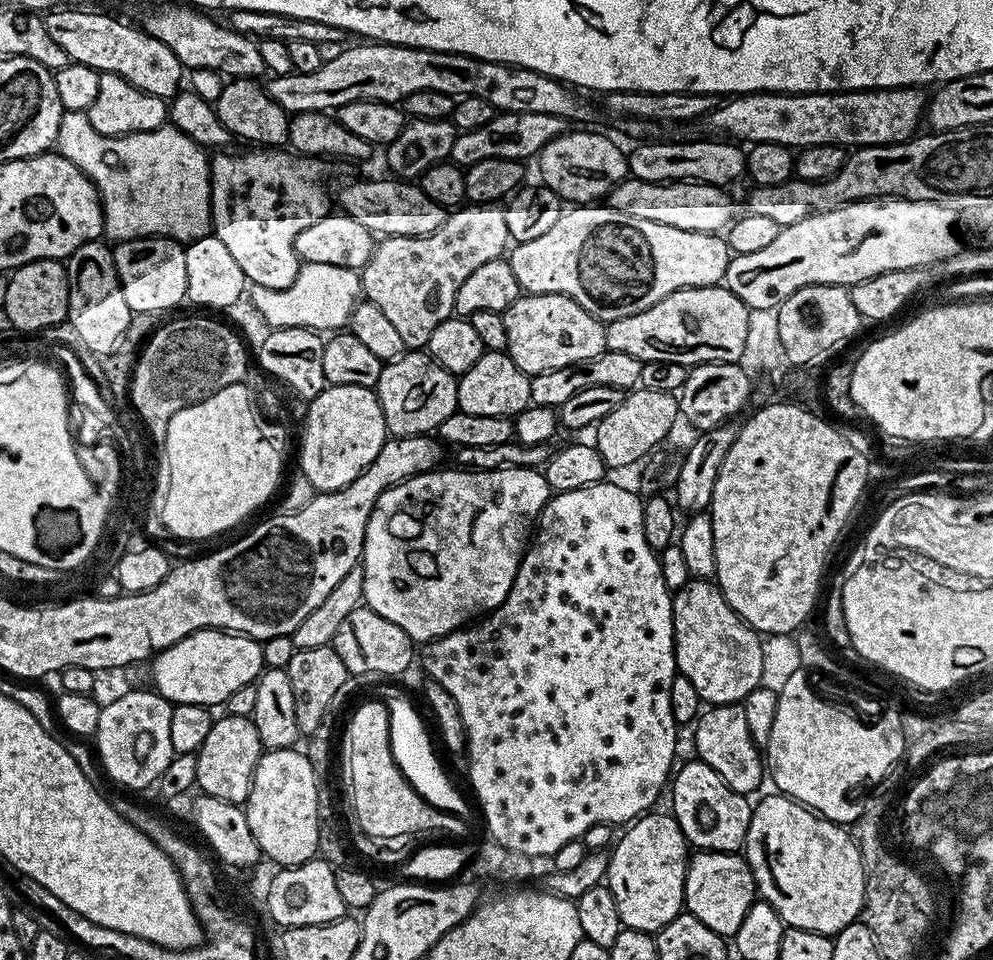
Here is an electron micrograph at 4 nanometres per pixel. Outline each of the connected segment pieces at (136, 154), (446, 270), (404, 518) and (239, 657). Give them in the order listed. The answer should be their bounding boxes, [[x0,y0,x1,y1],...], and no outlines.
[[54,112,212,242],[360,203,509,349],[362,468,550,642],[151,628,265,705]]

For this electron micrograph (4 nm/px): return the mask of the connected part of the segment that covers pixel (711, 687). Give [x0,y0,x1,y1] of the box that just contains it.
[672,579,764,705]

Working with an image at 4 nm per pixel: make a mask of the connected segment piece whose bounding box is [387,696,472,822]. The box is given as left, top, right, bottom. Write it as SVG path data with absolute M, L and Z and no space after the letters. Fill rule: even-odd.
M400 696L394 697L393 700L389 699L387 705L392 753L396 759L396 765L404 771L404 777L416 787L416 791L425 800L430 801L436 808L451 812L453 816L457 816L462 821L471 821L472 808L456 793L455 786L448 781L448 776L444 773L444 768L440 765L435 750L432 749L432 740L428 737L428 732L424 729L424 724L420 721L415 706Z

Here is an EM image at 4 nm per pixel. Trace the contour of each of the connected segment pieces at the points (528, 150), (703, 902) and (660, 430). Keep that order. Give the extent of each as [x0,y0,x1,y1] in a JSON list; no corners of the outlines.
[[449,112,566,168],[684,851,757,938],[594,386,680,469]]

